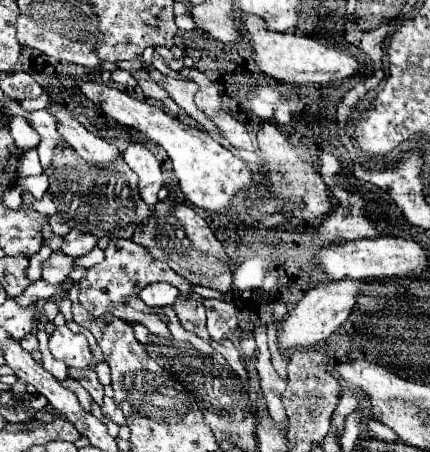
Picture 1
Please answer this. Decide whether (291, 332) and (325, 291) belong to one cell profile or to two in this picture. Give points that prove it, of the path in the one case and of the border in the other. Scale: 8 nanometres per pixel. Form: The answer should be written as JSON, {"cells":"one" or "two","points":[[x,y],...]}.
{"cells":"one","points":[[309,316]]}

